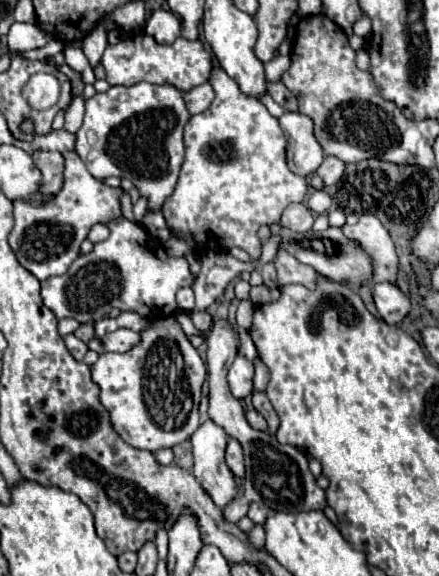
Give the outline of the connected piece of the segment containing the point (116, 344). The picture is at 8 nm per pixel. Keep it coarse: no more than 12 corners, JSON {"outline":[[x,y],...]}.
{"outline":[[118,328],[88,342],[88,348],[126,352],[138,342],[138,332]]}

